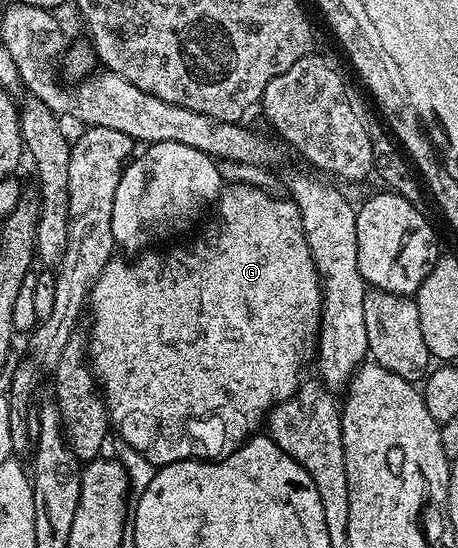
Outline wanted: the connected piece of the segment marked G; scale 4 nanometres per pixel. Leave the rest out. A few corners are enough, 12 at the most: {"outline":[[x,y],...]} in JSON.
{"outline":[[252,184],[87,303],[123,443],[263,421],[320,331],[302,214]]}

